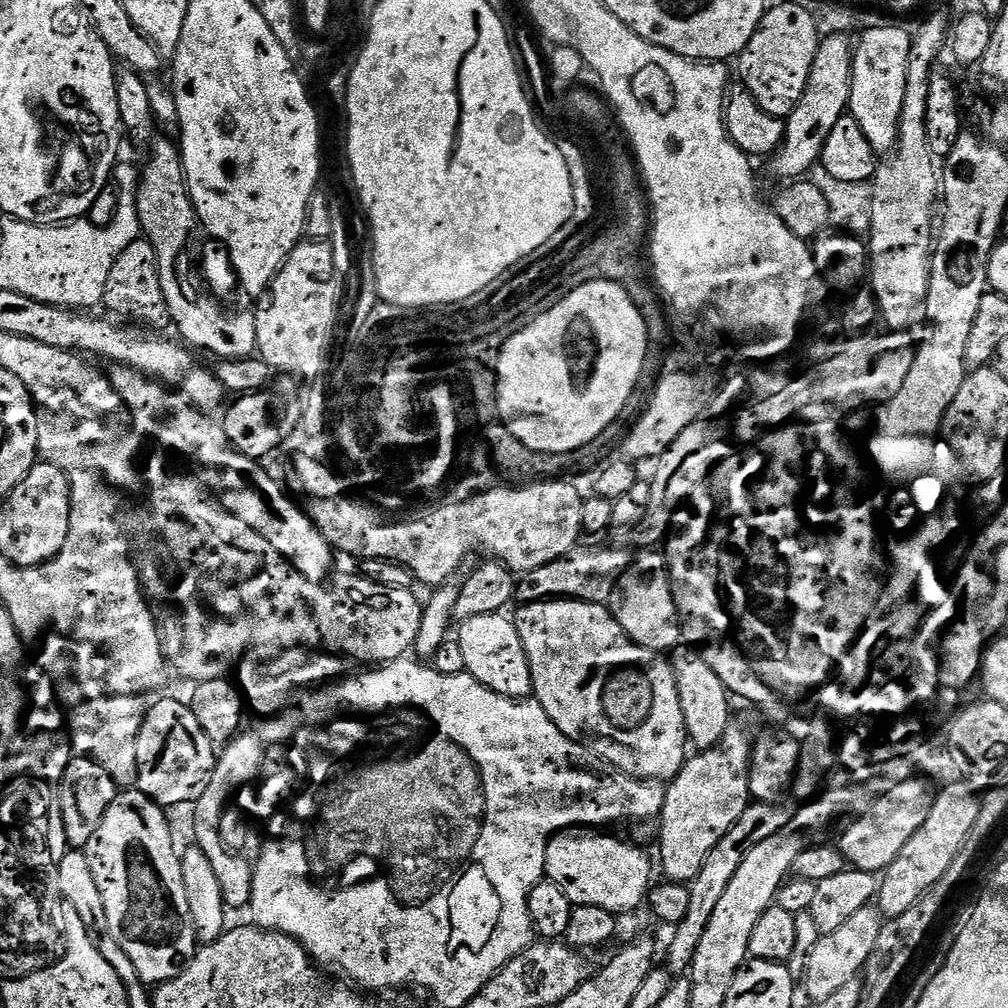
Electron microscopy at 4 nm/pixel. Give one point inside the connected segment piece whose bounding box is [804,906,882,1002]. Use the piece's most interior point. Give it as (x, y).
(835, 959)

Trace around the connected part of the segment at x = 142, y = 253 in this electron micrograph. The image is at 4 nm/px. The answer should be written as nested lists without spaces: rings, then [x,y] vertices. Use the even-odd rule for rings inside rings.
[[[141,238],[130,242],[130,246],[126,246],[122,254],[118,254],[118,262],[114,262],[114,266],[110,269],[110,278],[106,278],[103,307],[109,308],[113,312],[111,313],[113,317],[135,322],[140,326],[149,324],[152,327],[149,329],[152,330],[164,330],[160,328],[169,327],[170,310],[162,294],[158,254],[148,240]],[[120,316],[125,316],[125,318]]]

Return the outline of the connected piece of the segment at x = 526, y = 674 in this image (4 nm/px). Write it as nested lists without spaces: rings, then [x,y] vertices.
[[[486,614],[465,620],[459,625],[458,639],[466,658],[466,672],[500,696],[511,700],[526,700],[532,696],[530,666],[522,650],[516,625],[506,617],[504,614]]]

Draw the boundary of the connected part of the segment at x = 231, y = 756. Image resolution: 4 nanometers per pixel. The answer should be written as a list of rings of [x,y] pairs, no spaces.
[[[241,734],[230,743],[223,745],[222,751],[217,755],[214,774],[210,778],[210,786],[206,786],[202,798],[198,798],[192,812],[192,836],[195,847],[206,854],[215,877],[218,878],[218,886],[222,890],[222,898],[225,905],[232,910],[247,909],[252,902],[252,873],[254,871],[251,863],[247,864],[243,855],[226,850],[222,846],[220,831],[222,830],[222,814],[229,807],[232,795],[243,786],[244,780],[255,781],[260,774],[260,767],[264,761],[266,744],[263,739],[256,736]]]

